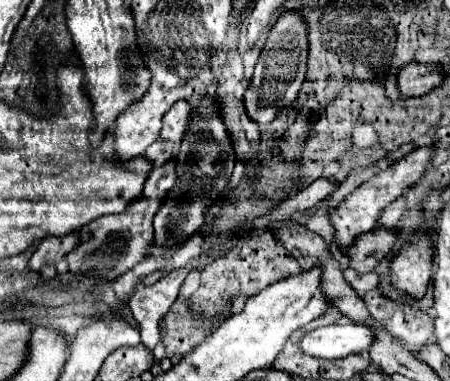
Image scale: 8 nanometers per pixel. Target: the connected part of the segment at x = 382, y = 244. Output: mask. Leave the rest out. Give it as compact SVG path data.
M375 228L373 232L363 234L351 248L341 250L351 258L351 268L359 272L371 272L383 258L393 252L395 230L389 228Z

